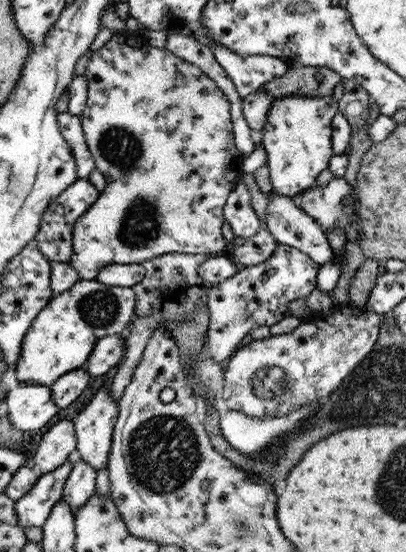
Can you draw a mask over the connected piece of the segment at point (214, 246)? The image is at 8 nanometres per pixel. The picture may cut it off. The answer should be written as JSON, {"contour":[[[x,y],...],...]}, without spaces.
{"contour":[[[113,35],[100,49],[89,56],[89,64],[85,68],[85,79],[89,83],[87,88],[88,98],[85,109],[77,114],[79,121],[82,123],[82,129],[86,142],[95,162],[95,167],[103,173],[107,180],[106,187],[100,193],[100,197],[89,206],[89,210],[76,221],[72,230],[72,249],[73,256],[68,262],[75,270],[81,280],[95,280],[99,271],[117,263],[118,265],[128,265],[129,263],[141,264],[149,259],[155,259],[159,255],[167,253],[183,253],[187,255],[207,254],[215,255],[217,252],[226,252],[228,241],[222,234],[224,221],[224,206],[228,196],[233,191],[241,178],[244,171],[242,163],[246,153],[237,149],[234,142],[233,126],[231,121],[230,101],[217,83],[208,75],[205,75],[199,67],[169,53],[159,47],[143,47],[139,49],[131,44],[124,37]]]}

